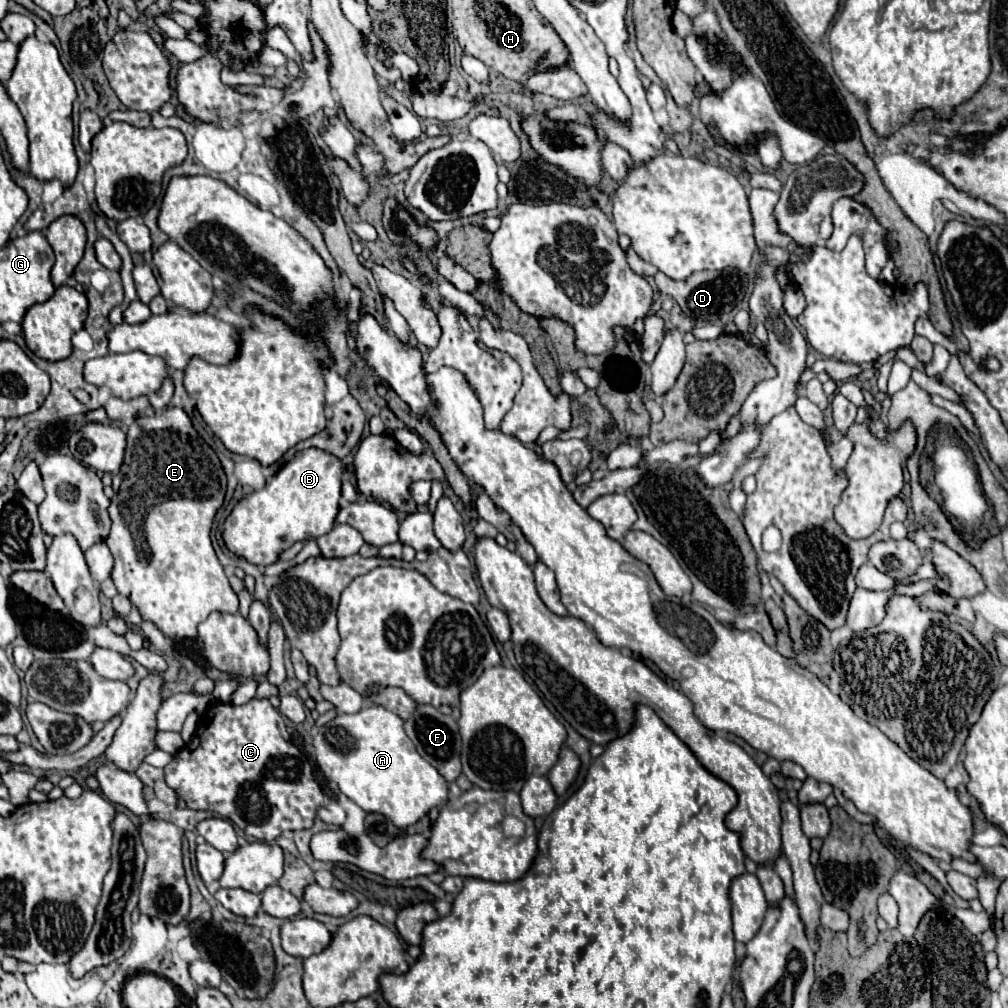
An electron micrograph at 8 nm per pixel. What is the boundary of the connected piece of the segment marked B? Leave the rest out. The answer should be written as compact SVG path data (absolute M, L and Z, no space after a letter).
M308 448L294 456L292 462L284 464L284 468L258 492L244 496L232 510L232 514L224 522L224 542L228 550L246 558L256 566L268 566L278 560L278 556L296 542L318 538L328 534L334 528L336 512L340 510L340 486L342 486L344 464L334 454L328 454L320 448Z

